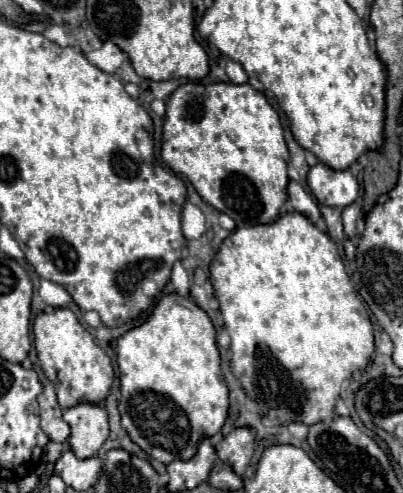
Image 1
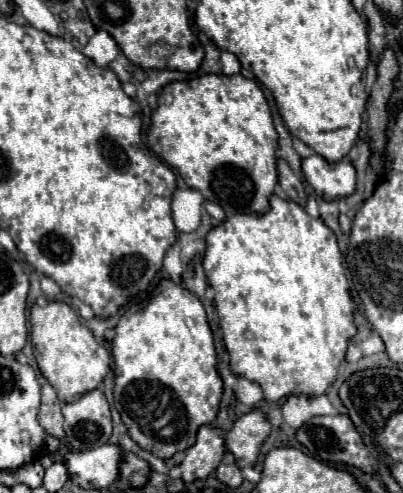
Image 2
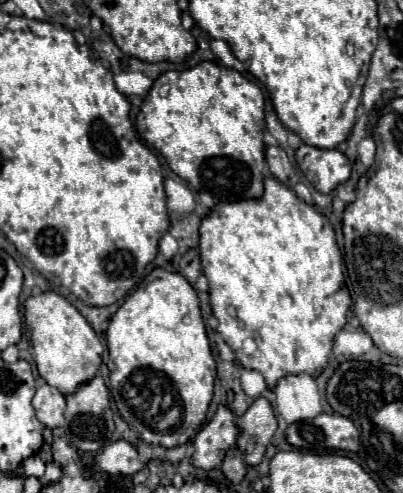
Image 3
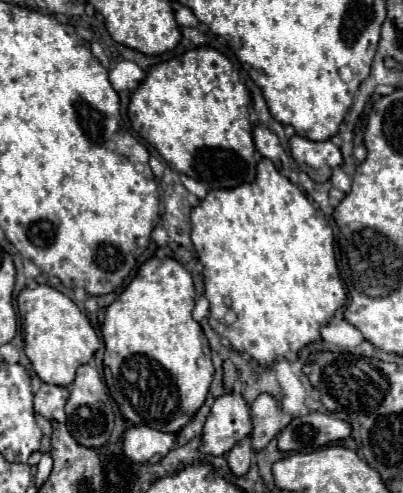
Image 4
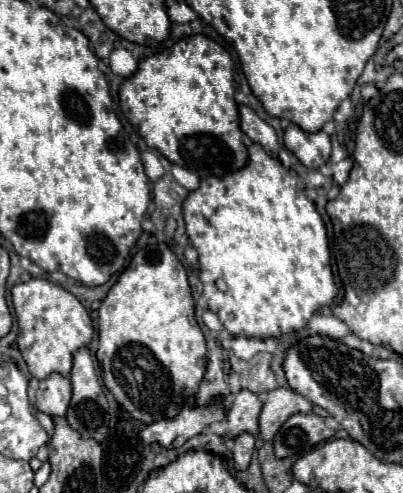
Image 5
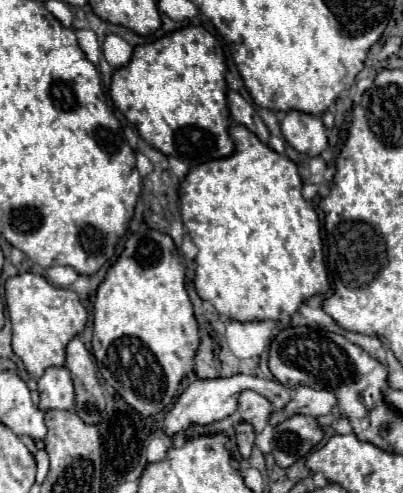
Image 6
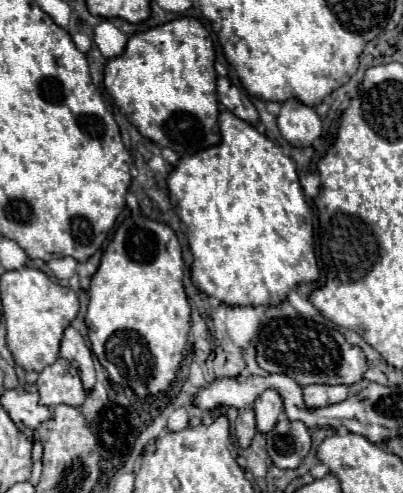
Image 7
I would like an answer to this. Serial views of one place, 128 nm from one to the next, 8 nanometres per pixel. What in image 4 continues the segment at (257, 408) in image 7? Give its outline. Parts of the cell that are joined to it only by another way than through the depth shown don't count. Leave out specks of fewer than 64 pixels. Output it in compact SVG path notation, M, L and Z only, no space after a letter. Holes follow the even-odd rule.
M224 394L214 402L204 424L200 452L208 456L222 456L250 432L250 410L244 398L240 394Z

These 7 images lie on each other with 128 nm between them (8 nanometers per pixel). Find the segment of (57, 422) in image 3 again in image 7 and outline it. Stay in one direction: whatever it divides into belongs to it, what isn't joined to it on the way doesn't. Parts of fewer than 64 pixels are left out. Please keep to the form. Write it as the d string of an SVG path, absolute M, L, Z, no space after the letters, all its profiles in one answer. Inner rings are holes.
M58 358L40 372L36 388L40 392L40 404L50 408L60 404L78 408L88 398L76 368L72 368L72 364L68 364L64 358Z

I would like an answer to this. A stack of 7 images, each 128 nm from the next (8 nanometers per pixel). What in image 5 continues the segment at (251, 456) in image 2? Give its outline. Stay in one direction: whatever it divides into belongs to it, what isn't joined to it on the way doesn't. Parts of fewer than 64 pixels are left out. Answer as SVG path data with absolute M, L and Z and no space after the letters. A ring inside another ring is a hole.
M274 388L266 394L260 412L260 432L258 438L270 442L280 426L296 412L312 412L312 402L290 388Z

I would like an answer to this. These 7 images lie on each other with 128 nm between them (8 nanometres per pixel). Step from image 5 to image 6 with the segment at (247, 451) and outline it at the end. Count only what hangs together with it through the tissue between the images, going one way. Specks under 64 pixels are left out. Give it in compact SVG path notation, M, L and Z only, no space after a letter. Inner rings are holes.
M246 422L238 424L236 428L236 442L238 442L238 452L242 454L244 460L250 458L250 452L252 452L252 446L254 446L254 428Z

